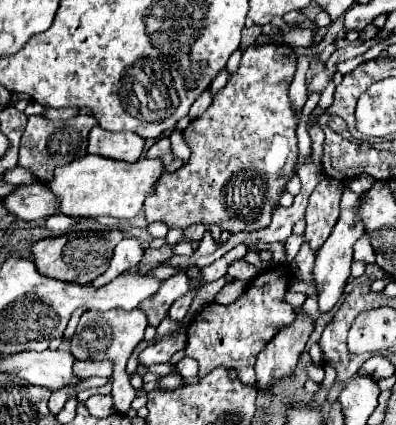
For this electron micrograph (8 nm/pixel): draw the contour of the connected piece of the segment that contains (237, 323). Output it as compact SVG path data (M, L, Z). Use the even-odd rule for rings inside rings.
M268 265L266 269L262 269L256 279L246 287L246 291L230 305L218 305L218 303L212 303L212 305L206 305L202 315L188 327L188 343L186 343L186 355L196 359L198 365L200 365L200 371L198 375L200 377L206 377L212 369L216 367L234 367L238 371L238 379L246 385L254 385L256 383L256 377L254 377L254 363L256 363L256 355L274 339L274 335L282 329L282 327L288 327L294 317L296 317L296 311L290 303L284 301L284 295L288 291L288 285L290 285L290 267L288 265Z

